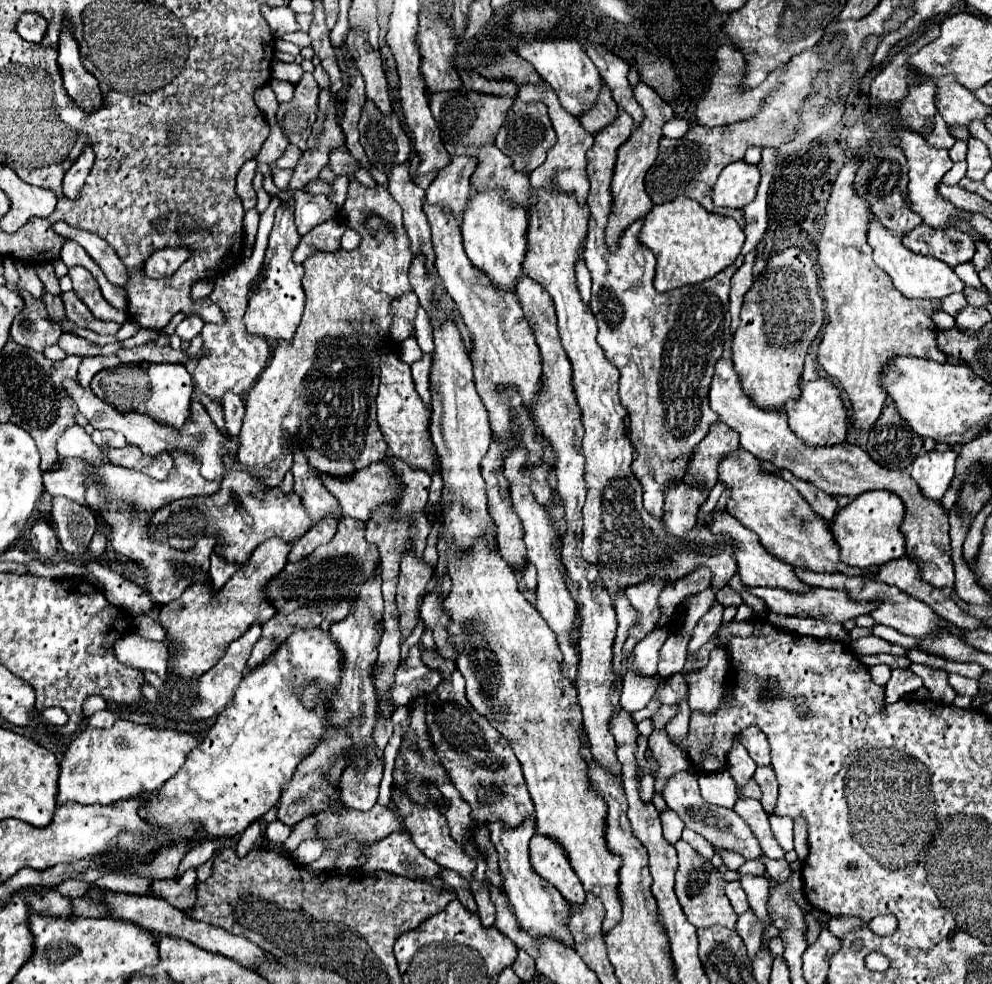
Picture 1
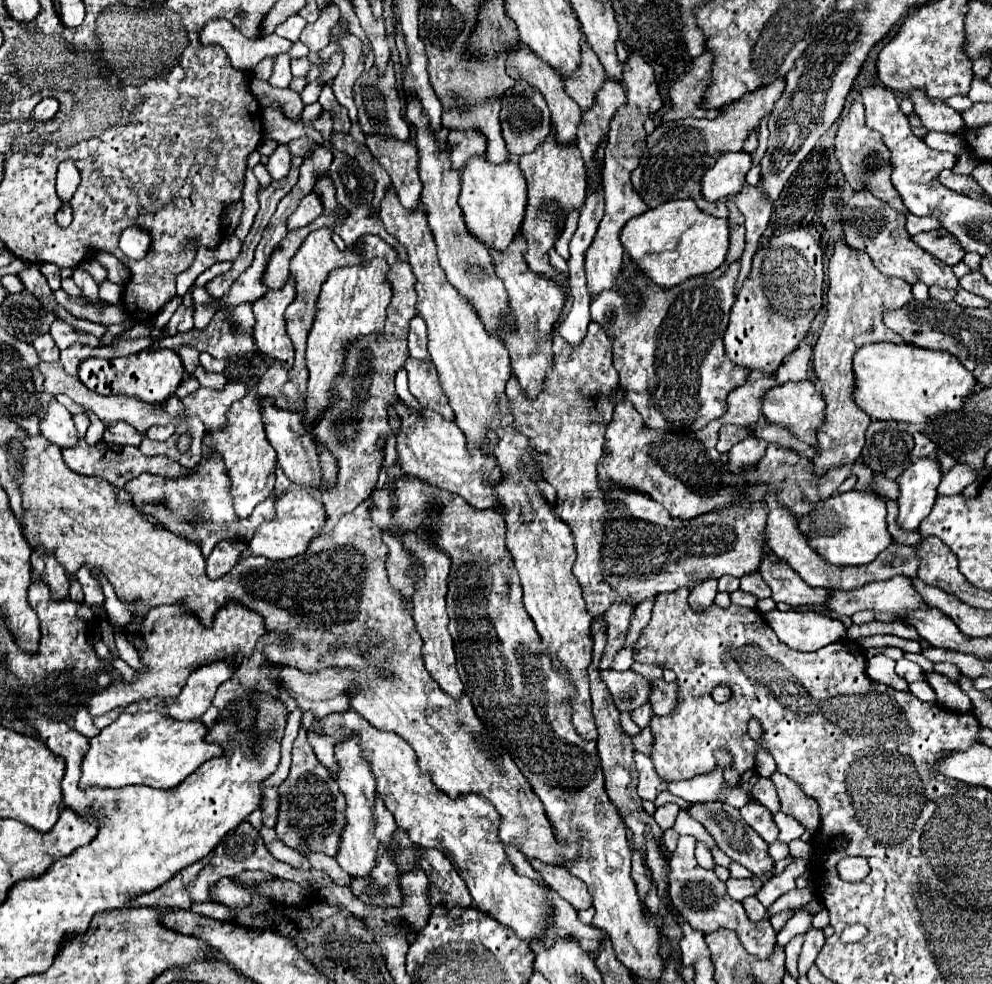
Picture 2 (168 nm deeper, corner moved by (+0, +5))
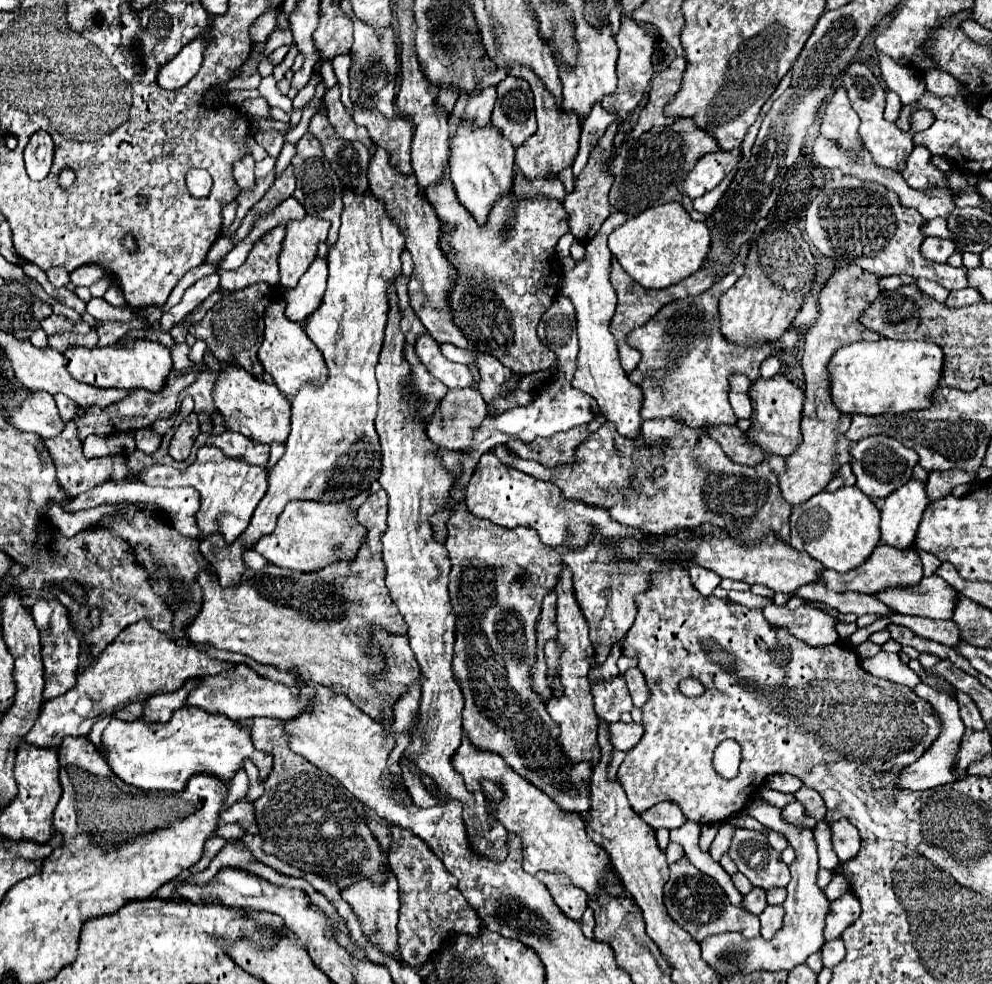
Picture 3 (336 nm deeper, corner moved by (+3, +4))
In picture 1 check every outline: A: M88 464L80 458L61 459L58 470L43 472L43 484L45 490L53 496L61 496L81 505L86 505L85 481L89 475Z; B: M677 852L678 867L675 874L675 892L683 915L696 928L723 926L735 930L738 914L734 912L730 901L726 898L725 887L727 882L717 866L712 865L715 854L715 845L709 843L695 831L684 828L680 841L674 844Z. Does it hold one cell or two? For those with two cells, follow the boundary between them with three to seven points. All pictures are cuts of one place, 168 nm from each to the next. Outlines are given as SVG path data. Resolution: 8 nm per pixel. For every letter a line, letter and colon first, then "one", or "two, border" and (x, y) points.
A: one
B: two, border (681, 839), (685, 840), (701, 856), (710, 861)

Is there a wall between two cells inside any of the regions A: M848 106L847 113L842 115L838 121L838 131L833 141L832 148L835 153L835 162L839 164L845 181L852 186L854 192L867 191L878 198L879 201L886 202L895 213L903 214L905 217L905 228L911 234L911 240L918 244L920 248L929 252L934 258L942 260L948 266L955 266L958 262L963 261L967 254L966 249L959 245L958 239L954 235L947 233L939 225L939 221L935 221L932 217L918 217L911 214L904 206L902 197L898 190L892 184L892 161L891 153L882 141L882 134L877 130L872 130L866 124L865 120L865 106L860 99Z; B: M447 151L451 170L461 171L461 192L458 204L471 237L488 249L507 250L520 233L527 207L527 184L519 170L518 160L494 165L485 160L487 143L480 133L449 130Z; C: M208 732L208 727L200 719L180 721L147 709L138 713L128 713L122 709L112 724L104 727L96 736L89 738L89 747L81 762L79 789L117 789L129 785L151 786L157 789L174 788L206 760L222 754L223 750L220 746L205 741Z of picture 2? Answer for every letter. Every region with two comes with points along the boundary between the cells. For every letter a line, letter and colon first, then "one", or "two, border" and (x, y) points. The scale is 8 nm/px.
A: two, border (940, 227), (925, 231), (911, 235)
B: two, border (484, 156), (474, 156), (461, 170)
C: one

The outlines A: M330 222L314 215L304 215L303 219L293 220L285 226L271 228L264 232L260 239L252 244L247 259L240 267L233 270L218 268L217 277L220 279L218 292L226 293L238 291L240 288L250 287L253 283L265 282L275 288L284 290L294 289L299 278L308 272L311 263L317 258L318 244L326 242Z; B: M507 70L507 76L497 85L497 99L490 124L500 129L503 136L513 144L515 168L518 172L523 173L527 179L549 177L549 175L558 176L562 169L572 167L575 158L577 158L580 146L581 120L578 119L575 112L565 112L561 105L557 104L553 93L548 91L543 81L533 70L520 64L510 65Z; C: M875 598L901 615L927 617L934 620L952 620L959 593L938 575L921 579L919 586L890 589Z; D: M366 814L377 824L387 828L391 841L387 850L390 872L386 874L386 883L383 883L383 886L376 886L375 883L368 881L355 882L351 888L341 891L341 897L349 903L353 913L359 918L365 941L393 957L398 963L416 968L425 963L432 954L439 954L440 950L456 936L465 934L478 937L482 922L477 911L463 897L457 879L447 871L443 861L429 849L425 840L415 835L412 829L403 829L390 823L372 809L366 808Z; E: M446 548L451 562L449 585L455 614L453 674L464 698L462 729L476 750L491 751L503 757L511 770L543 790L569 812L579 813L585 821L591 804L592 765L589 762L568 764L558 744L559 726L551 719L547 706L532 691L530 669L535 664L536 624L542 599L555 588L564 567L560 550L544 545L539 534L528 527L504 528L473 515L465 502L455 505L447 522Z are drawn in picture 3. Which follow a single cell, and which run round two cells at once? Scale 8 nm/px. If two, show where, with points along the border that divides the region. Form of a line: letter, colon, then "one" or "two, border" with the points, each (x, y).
A: two, border (284, 226), (277, 257), (279, 281), (284, 289)
B: two, border (508, 74), (519, 76), (528, 82), (533, 95), (535, 113), (536, 129), (515, 148)
C: one
D: two, border (390, 872), (393, 873), (397, 882), (399, 900), (397, 940), (404, 963)
E: one

